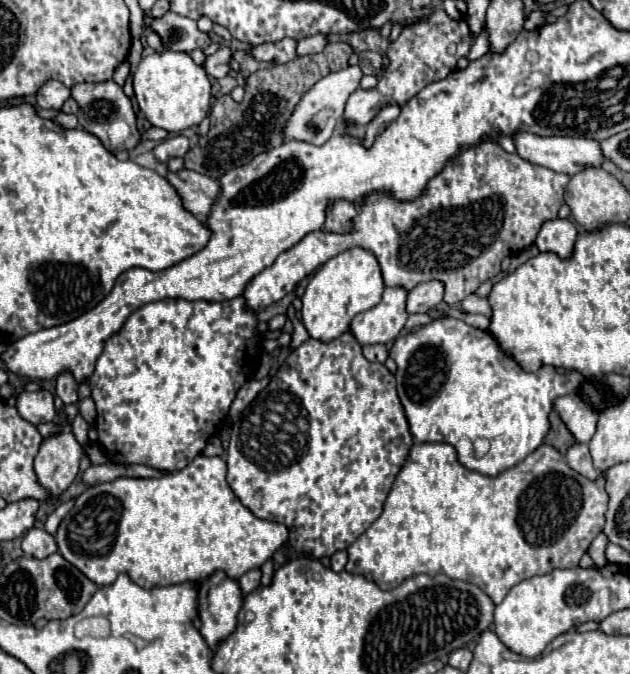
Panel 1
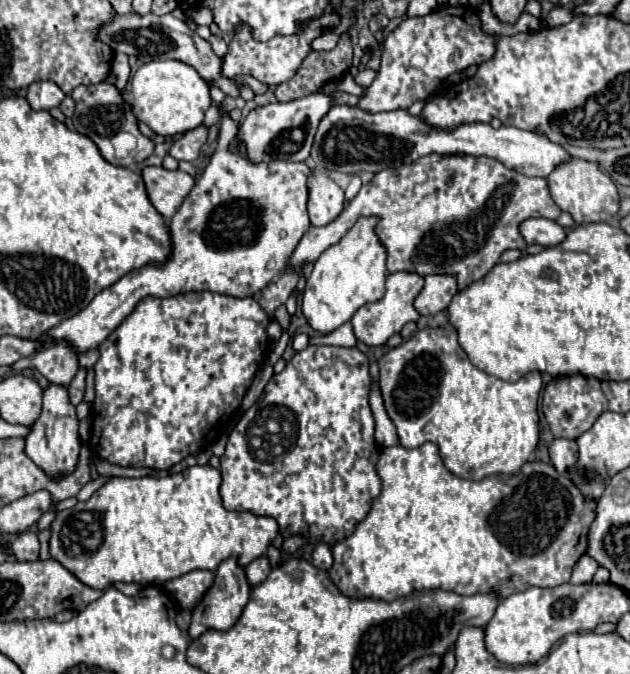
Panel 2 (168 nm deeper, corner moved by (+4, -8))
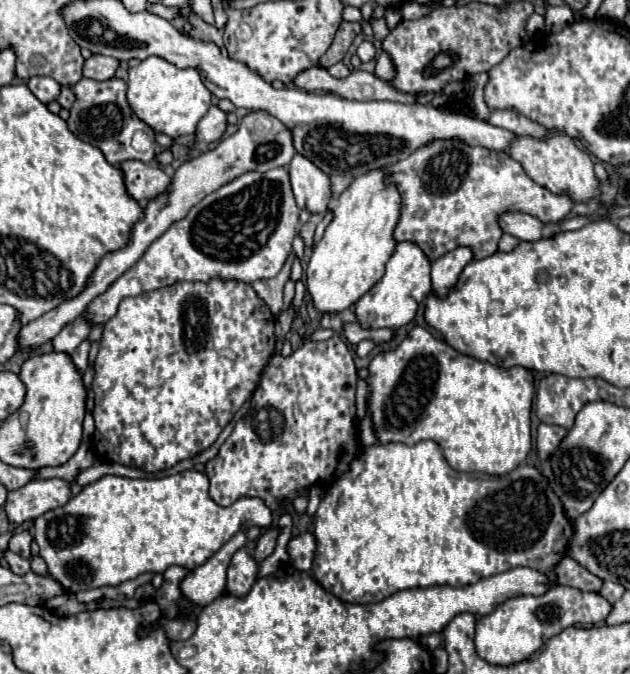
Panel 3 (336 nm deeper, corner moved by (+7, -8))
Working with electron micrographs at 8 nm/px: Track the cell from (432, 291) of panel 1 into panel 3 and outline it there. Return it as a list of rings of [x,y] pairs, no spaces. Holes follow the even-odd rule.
[[[455,248],[453,252],[441,256],[431,264],[431,294],[437,298],[445,298],[449,290],[457,284],[463,268],[471,262],[471,250],[469,248]]]

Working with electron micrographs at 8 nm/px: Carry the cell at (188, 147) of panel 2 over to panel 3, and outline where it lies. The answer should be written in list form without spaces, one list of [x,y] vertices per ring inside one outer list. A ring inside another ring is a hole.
[[[211,106],[209,112],[199,120],[197,130],[195,130],[195,142],[189,148],[195,148],[197,144],[211,144],[219,140],[225,128],[227,128],[227,114],[221,112],[217,106]]]

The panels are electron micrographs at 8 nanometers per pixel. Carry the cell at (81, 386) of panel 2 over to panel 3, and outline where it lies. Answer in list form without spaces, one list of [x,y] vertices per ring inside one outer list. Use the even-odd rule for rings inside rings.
[[[85,340],[85,342],[81,342],[81,346],[73,352],[73,364],[75,364],[75,368],[77,368],[77,372],[79,374],[85,374],[85,370],[87,370],[87,354],[89,354],[89,340]]]

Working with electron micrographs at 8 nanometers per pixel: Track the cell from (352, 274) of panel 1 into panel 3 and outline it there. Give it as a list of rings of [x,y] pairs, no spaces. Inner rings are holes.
[[[373,170],[367,172],[365,176],[357,176],[353,180],[353,184],[341,194],[341,198],[337,200],[335,208],[333,208],[333,222],[327,226],[321,242],[313,248],[309,266],[307,266],[307,292],[311,294],[313,306],[319,312],[325,314],[337,314],[343,312],[345,308],[353,306],[365,292],[369,292],[377,280],[383,278],[385,272],[385,264],[391,258],[393,250],[395,250],[395,240],[393,240],[393,228],[399,222],[399,210],[401,210],[401,198],[395,186],[387,186],[383,182],[385,172],[383,170]]]

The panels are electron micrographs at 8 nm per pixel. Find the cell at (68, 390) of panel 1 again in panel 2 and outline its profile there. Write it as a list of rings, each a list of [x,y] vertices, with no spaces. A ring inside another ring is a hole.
[[[66,340],[56,342],[46,352],[36,352],[34,356],[22,358],[12,366],[16,372],[22,368],[36,368],[42,376],[46,376],[52,384],[70,384],[78,370],[78,352]]]

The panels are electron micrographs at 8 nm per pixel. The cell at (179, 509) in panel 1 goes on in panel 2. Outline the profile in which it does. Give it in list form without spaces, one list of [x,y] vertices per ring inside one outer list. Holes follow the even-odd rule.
[[[208,464],[192,466],[166,478],[112,478],[102,488],[98,488],[90,500],[78,502],[70,510],[56,512],[50,524],[50,556],[58,560],[66,570],[74,572],[82,584],[98,590],[108,588],[112,582],[166,582],[166,592],[182,608],[192,610],[214,584],[214,568],[218,568],[222,560],[236,556],[238,562],[246,566],[250,560],[262,556],[278,534],[278,524],[270,516],[226,510],[218,494],[220,480],[220,472]]]

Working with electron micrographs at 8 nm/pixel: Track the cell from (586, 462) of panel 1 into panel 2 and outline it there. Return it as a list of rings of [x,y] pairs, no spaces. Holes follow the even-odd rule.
[[[554,438],[552,444],[548,446],[548,454],[550,454],[550,462],[552,466],[564,474],[578,458],[578,446],[574,440],[566,440],[566,438]]]

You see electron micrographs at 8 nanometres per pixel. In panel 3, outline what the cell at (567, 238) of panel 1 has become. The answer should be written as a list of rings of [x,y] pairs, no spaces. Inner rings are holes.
[[[505,212],[499,218],[499,224],[505,234],[511,234],[523,242],[535,242],[543,236],[543,222],[531,214]]]

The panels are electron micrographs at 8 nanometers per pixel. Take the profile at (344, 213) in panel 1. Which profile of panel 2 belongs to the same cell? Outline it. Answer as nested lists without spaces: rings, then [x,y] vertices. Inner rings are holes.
[[[312,168],[312,174],[308,176],[308,216],[314,226],[330,224],[340,212],[344,210],[344,192],[342,188],[322,170]]]

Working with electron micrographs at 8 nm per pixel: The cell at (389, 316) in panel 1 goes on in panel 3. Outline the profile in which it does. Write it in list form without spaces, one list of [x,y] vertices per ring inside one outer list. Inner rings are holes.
[[[411,242],[397,244],[393,256],[387,262],[387,270],[381,282],[377,282],[355,306],[359,326],[361,328],[401,328],[409,324],[415,318],[419,304],[431,292],[429,270],[431,270],[431,264],[427,256],[415,244]]]

